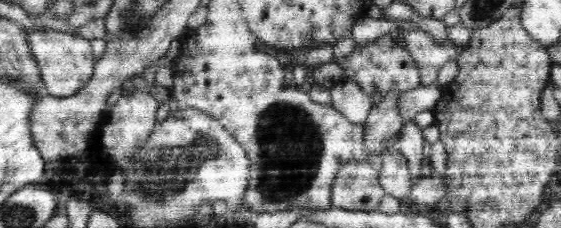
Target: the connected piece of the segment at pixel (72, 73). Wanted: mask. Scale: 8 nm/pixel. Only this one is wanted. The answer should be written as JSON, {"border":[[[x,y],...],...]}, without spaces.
{"border":[[[41,27],[37,31],[26,31],[33,57],[38,63],[43,85],[49,97],[68,98],[78,94],[94,74],[96,58],[92,54],[90,42],[75,35]]]}

